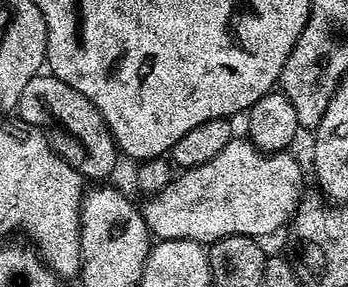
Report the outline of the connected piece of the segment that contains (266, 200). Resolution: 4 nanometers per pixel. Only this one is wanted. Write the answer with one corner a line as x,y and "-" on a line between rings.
249,140
229,142
212,160
183,169
162,190
151,193
144,205
146,225
158,240
183,238
213,244
233,234
263,236
286,222
302,170
286,152
267,156

